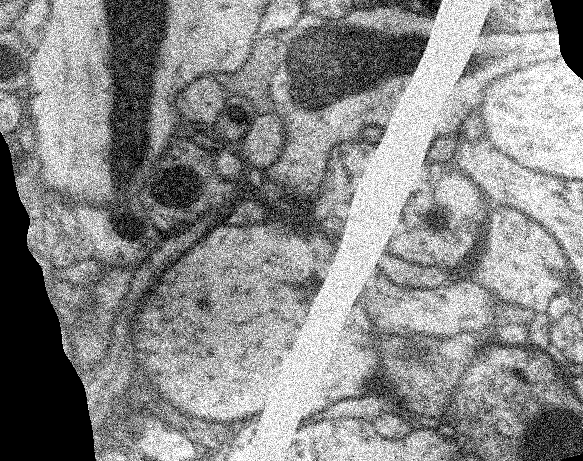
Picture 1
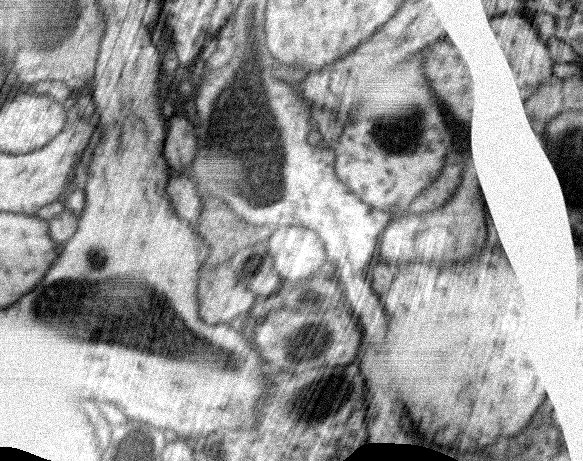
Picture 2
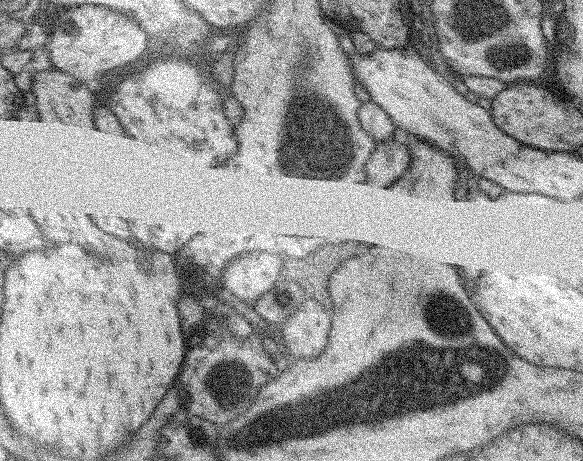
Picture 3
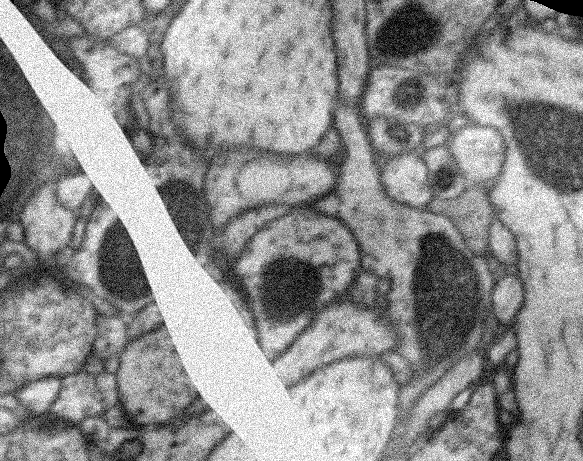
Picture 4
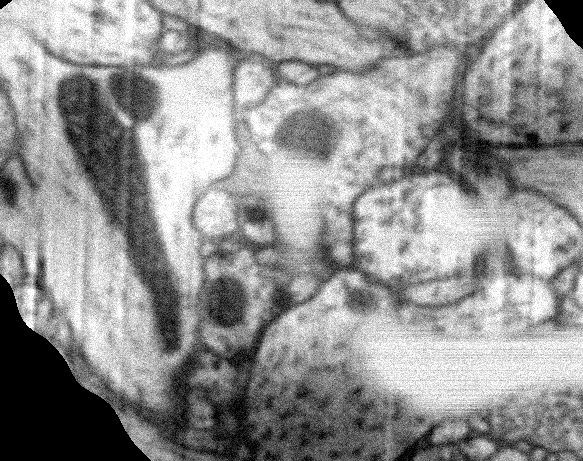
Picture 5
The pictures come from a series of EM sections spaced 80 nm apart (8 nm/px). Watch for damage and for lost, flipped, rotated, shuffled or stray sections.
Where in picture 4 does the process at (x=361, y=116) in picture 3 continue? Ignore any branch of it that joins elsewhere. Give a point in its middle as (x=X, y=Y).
(x=506, y=298)

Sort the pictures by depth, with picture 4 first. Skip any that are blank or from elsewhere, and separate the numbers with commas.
4, 2, 1, 3, 5

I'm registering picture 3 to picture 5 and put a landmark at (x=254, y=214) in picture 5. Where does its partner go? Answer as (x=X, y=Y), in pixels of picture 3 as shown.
(x=281, y=296)

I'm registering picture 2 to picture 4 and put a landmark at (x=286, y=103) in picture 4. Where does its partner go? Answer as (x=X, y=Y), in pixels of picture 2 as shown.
(x=433, y=318)

